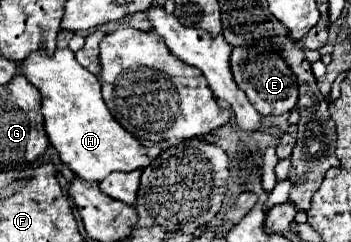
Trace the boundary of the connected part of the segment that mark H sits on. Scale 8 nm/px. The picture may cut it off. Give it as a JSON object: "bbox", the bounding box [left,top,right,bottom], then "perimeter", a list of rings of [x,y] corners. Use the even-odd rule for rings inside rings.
{"bbox":[20,49,150,183],"perimeter":[[[56,49],[54,57],[46,51],[32,53],[20,65],[24,77],[42,93],[42,115],[50,143],[60,153],[60,159],[84,181],[100,183],[112,171],[136,171],[150,165],[146,147],[134,139],[108,111],[100,81],[94,73],[82,67],[70,49]]]}

